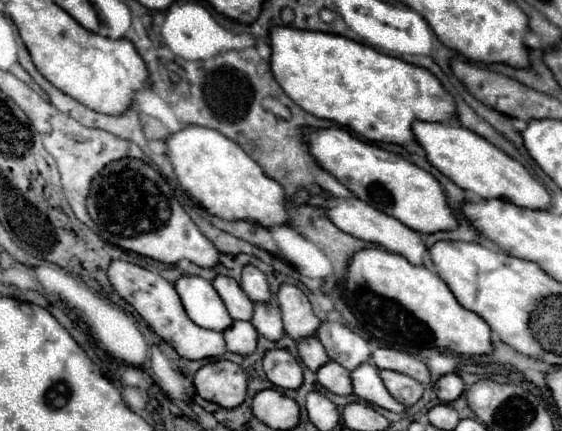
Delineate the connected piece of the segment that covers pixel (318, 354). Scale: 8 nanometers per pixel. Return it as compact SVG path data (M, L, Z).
M306 337L306 339L298 341L296 347L298 347L298 353L300 353L304 365L306 365L310 371L316 371L320 365L324 365L324 363L328 361L322 343L320 343L316 337Z

